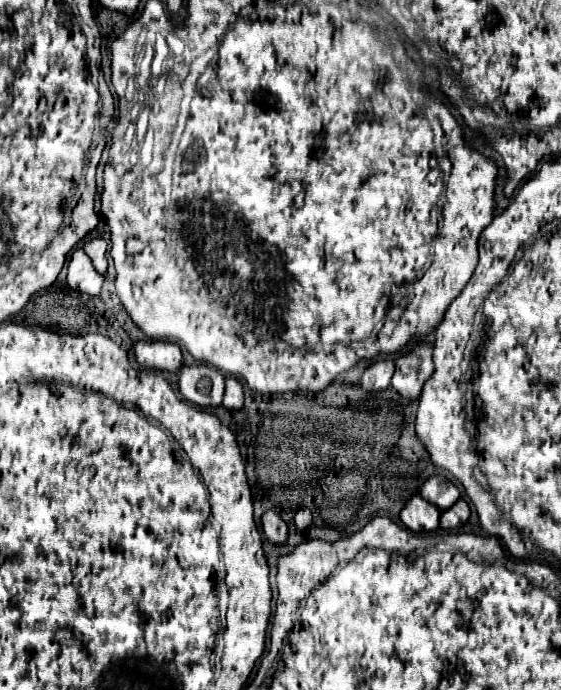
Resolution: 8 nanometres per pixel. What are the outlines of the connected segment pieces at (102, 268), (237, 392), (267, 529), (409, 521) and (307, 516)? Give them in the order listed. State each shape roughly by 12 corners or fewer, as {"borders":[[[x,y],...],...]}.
{"borders":[[[93,238],[83,250],[97,272],[107,272],[107,242]],[[227,376],[223,406],[243,408],[243,386],[237,378]],[[273,510],[263,514],[263,532],[275,546],[287,544],[287,524]],[[415,494],[401,522],[417,534],[439,528],[439,508]],[[309,510],[295,514],[295,526],[301,532],[309,530],[313,524]]]}

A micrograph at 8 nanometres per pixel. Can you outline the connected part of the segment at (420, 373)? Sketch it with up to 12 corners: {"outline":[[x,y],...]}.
{"outline":[[411,344],[395,360],[391,388],[419,400],[433,374],[431,346]]}

